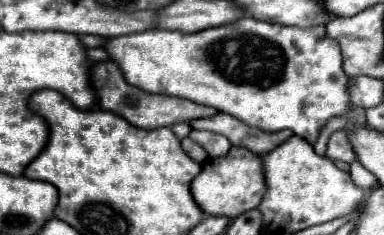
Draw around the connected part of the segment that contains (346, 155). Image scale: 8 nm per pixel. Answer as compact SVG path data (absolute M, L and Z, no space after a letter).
M336 131L336 133L330 135L326 155L328 155L330 159L334 159L334 161L344 161L344 163L356 161L356 153L354 153L352 145L348 143L346 131Z

